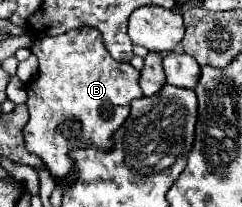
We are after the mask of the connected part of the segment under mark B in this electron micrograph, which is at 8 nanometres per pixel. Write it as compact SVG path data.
M89 27L73 29L57 37L41 37L33 43L31 51L39 59L39 71L35 79L25 85L29 107L29 121L23 127L25 149L37 155L55 179L61 179L61 175L69 173L71 169L71 159L67 157L69 151L89 145L99 145L105 149L111 147L111 137L127 119L131 101L143 97L143 91L139 87L139 71L133 69L129 63L113 61L109 51L105 51L101 33Z

